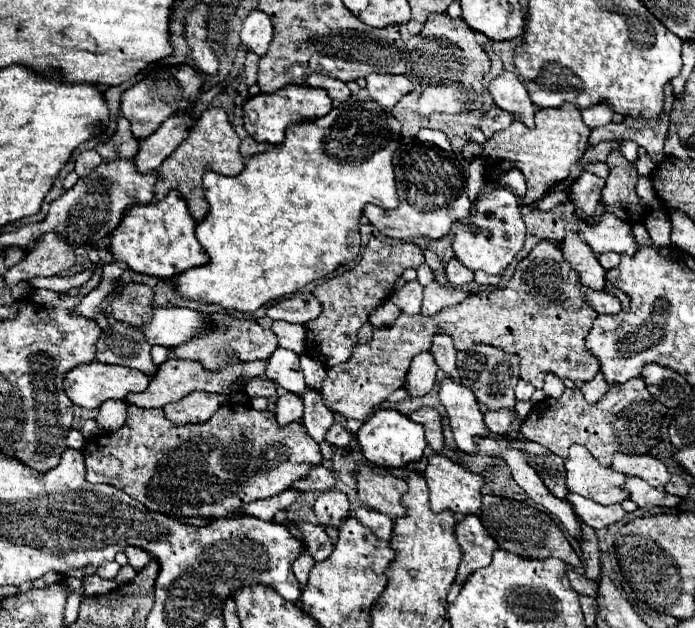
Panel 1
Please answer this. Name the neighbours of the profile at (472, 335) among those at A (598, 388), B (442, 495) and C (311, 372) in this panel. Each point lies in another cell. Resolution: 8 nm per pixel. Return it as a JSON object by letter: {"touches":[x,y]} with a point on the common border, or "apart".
{"A":{"touches":[587,381]},"B":"apart","C":{"touches":[323,380]}}

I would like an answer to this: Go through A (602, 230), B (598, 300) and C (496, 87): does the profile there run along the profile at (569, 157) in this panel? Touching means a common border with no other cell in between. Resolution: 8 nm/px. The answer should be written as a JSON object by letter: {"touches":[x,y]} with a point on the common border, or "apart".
{"A":"apart","B":"apart","C":{"touches":[524,123]}}

